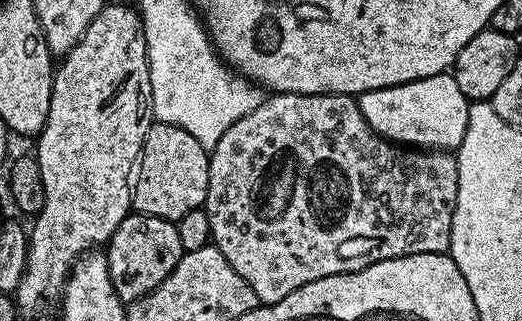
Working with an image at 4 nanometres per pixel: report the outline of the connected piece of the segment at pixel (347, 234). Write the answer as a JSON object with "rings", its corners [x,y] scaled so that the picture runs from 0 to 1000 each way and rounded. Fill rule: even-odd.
{"rings":[[[517,290],[487,343],[473,349],[427,424],[400,483],[400,558],[389,651],[404,685],[404,754],[435,798],[435,822],[481,885],[494,944],[521,947],[557,922],[580,885],[619,860],[669,854],[692,838],[695,822],[762,804],[782,791],[858,791],[864,760],[864,685],[872,673],[879,611],[879,523],[874,489],[843,461],[778,461],[730,427],[703,386],[692,321],[672,293],[527,293]]]}

